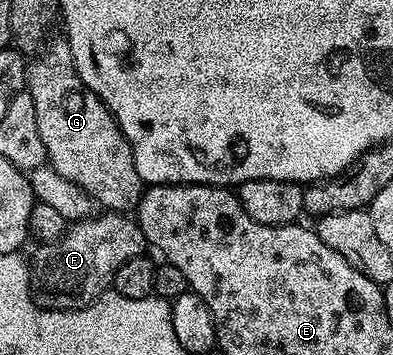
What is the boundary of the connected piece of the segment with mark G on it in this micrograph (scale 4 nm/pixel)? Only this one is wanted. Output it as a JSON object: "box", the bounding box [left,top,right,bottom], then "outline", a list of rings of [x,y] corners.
{"box":[25,41,145,212],"outline":[[[66,41],[54,42],[28,65],[25,87],[33,96],[33,108],[37,108],[37,132],[41,132],[47,161],[57,173],[90,194],[100,207],[111,212],[134,211],[145,184],[137,176],[133,152],[109,108],[81,80]]]}

